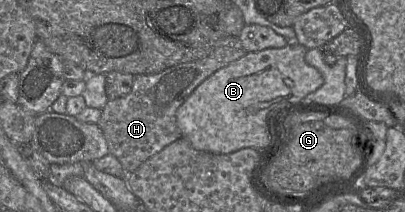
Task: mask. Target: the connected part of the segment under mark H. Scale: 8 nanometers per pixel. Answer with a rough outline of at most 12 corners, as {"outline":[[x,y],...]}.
{"outline":[[226,36],[202,59],[135,75],[97,124],[126,174],[181,137],[177,109],[247,52]]}

